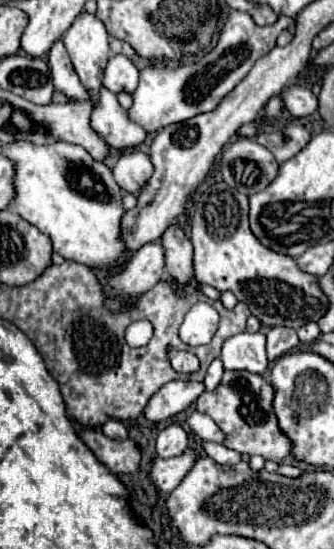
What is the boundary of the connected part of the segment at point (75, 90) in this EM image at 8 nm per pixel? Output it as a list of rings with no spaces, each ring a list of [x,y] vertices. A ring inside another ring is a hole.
[[[61,38],[49,50],[49,70],[51,70],[55,88],[61,88],[61,92],[69,92],[69,96],[73,96],[73,100],[85,100],[87,90],[85,90],[83,82],[79,80],[77,72],[73,70],[73,64],[67,56],[67,50],[65,50]]]

